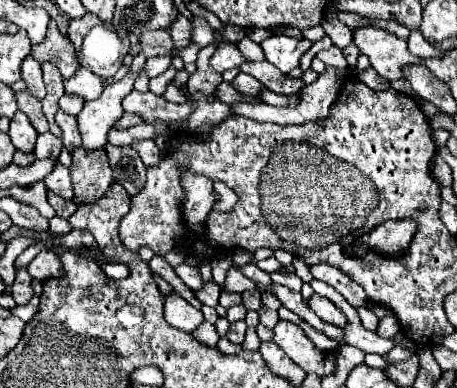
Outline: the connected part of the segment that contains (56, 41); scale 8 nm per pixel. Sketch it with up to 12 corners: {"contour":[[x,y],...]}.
{"contour":[[49,22],[45,40],[31,44],[39,64],[55,64],[63,78],[79,68],[73,44]]}

